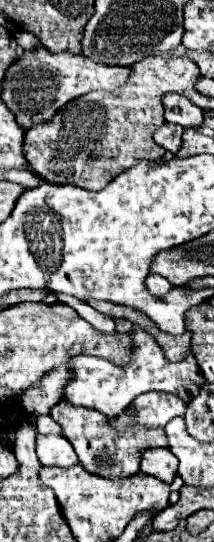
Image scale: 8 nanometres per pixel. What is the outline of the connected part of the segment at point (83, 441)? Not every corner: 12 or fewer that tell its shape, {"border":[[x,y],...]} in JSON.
{"border":[[62,399],[50,417],[80,465],[106,479],[140,473],[162,427],[118,431],[96,409]]}

